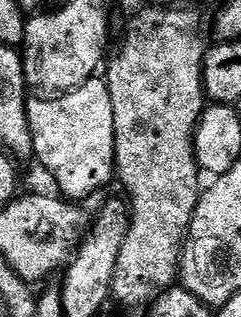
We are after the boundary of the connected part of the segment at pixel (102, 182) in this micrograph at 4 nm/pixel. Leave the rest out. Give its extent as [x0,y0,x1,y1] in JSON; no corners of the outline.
[27,78,116,202]

